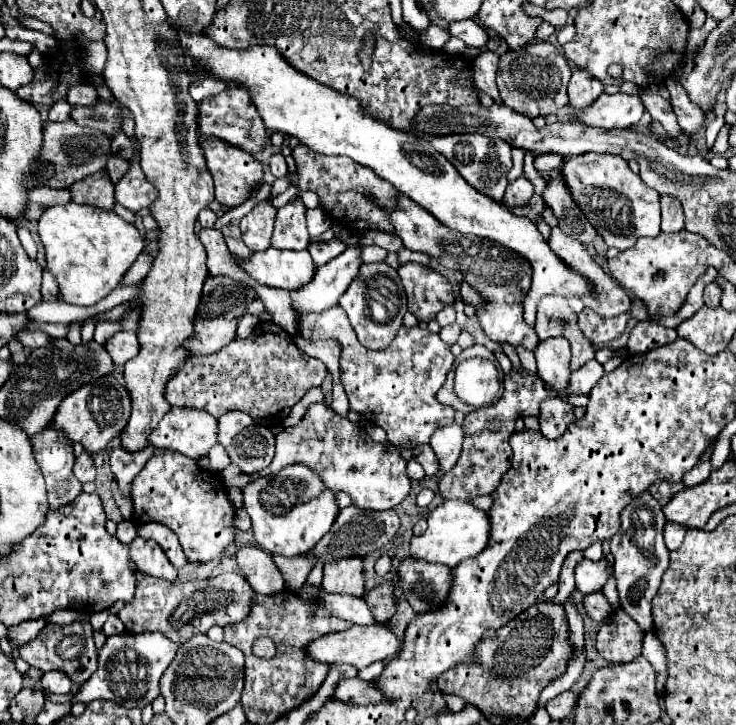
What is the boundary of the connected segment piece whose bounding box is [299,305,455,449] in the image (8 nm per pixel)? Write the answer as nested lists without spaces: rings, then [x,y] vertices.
[[[339,305],[319,317],[305,317],[299,325],[303,339],[335,339],[341,347],[341,383],[345,387],[349,405],[359,415],[365,415],[371,423],[387,431],[389,443],[405,445],[409,449],[429,443],[437,427],[453,423],[455,409],[441,405],[435,393],[443,387],[449,369],[453,367],[453,353],[439,335],[427,329],[401,327],[391,347],[385,351],[369,351],[359,345],[355,331],[351,329],[347,315]]]

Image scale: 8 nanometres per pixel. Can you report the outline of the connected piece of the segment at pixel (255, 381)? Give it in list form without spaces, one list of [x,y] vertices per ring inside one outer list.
[[[259,323],[253,337],[249,339],[235,339],[227,347],[219,349],[211,355],[197,355],[191,357],[183,369],[167,383],[167,401],[175,407],[195,407],[205,409],[215,419],[225,415],[227,411],[243,411],[249,413],[253,419],[265,419],[265,417],[279,417],[285,419],[291,411],[291,407],[301,401],[301,397],[311,389],[323,383],[327,375],[327,367],[309,355],[305,355],[293,341],[289,333],[285,333],[275,323]]]

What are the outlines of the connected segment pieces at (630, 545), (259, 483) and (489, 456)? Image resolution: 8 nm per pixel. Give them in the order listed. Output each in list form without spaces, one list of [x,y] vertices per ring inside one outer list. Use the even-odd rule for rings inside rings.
[[[643,493],[643,497],[637,497],[627,509],[621,513],[621,529],[611,539],[611,553],[615,557],[615,579],[617,579],[617,591],[621,609],[637,621],[641,631],[649,631],[653,627],[651,617],[651,599],[655,597],[661,575],[669,567],[669,549],[663,543],[663,527],[665,517],[661,511],[661,505],[649,495]]]
[[[301,463],[289,465],[283,471],[261,477],[253,483],[249,483],[243,489],[245,495],[245,511],[249,513],[253,521],[253,535],[257,545],[275,555],[285,555],[285,557],[297,557],[309,553],[321,537],[331,529],[339,507],[335,503],[335,495],[331,489],[311,473]]]
[[[511,369],[511,373],[503,379],[505,391],[497,403],[485,409],[477,409],[465,415],[463,421],[463,451],[459,455],[459,461],[451,473],[445,473],[439,479],[439,495],[443,499],[463,499],[473,501],[479,495],[491,495],[499,483],[501,477],[511,467],[511,447],[509,437],[513,435],[515,421],[521,417],[537,417],[539,415],[539,403],[547,397],[557,397],[555,389],[551,389],[537,373],[529,373],[525,369]]]

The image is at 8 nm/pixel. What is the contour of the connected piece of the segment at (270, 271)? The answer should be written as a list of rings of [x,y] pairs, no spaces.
[[[269,247],[267,251],[251,253],[247,259],[239,259],[237,255],[233,255],[233,259],[257,283],[287,291],[295,289],[295,285],[303,285],[303,281],[309,281],[311,273],[315,273],[315,265],[307,251],[291,253]]]

